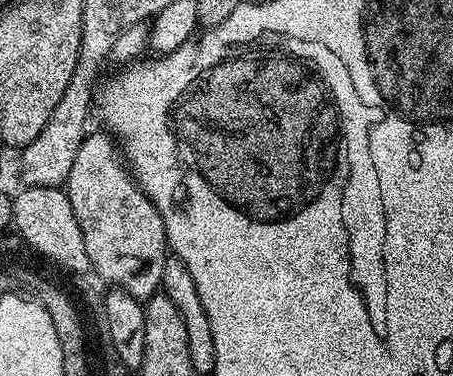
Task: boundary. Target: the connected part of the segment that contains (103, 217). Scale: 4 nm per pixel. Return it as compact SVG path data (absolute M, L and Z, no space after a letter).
M101 129L94 135L93 132L86 134L79 145L79 153L75 153L75 161L71 164L71 173L63 184L63 190L69 196L71 209L75 209L75 221L79 221L83 245L87 245L87 257L97 279L105 285L110 283L110 288L131 293L131 297L142 301L148 301L158 294L167 258L165 222L153 202L138 187L112 134Z

